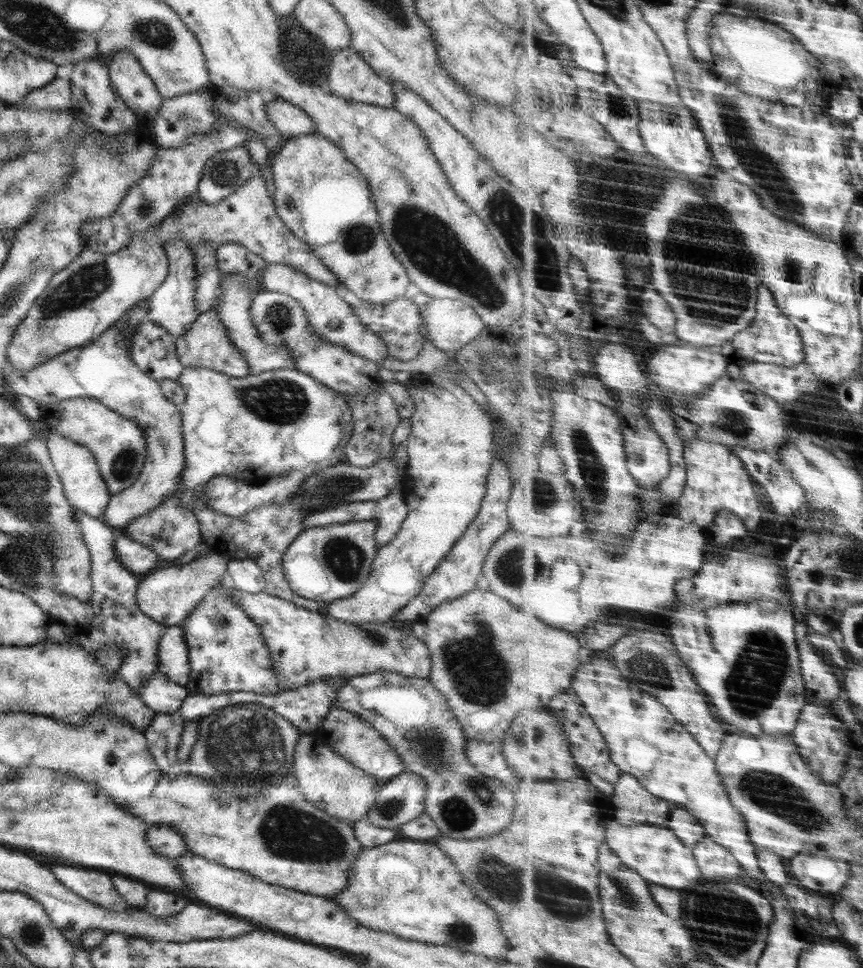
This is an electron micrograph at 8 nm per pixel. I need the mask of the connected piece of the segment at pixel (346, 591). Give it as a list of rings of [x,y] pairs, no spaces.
[[[367,520],[304,529],[283,559],[291,589],[304,598],[327,603],[353,595],[372,572],[371,564],[378,550],[374,532],[376,523]]]

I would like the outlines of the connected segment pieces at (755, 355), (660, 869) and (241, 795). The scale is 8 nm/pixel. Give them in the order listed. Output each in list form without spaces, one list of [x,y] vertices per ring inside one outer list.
[[[760,286],[760,299],[758,300],[758,314],[756,320],[748,330],[742,331],[736,339],[730,340],[724,348],[730,364],[748,364],[752,362],[768,362],[795,368],[807,362],[806,343],[798,325],[782,310],[778,304],[777,296],[770,292],[768,286]]]
[[[612,821],[607,842],[626,867],[636,870],[650,882],[678,889],[686,888],[702,878],[695,853],[671,828],[650,824],[626,826]]]
[[[238,703],[228,705],[224,708],[218,709],[212,714],[201,717],[201,719],[198,721],[198,726],[198,739],[196,739],[196,743],[192,745],[192,751],[190,751],[190,757],[188,757],[188,761],[185,763],[182,762],[182,771],[188,772],[188,774],[192,774],[192,776],[200,776],[200,778],[208,780],[208,782],[210,782],[210,784],[212,784],[216,790],[220,790],[220,792],[228,792],[228,794],[232,794],[234,797],[237,797],[241,800],[256,798],[256,796],[260,796],[260,794],[262,794],[266,788],[269,788],[269,786],[278,784],[284,774],[293,772],[294,748],[296,748],[296,742],[298,742],[298,738],[300,738],[302,734],[300,734],[298,727],[295,727],[292,723],[290,723],[290,720],[278,714],[278,712],[274,711],[274,709],[260,705],[260,703]]]

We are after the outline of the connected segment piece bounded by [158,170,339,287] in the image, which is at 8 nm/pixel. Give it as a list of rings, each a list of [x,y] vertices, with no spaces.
[[[256,170],[256,174],[250,176],[242,186],[236,189],[236,192],[231,192],[230,196],[226,196],[224,200],[218,201],[216,204],[206,204],[195,198],[187,200],[173,214],[160,221],[158,239],[160,239],[162,247],[166,246],[170,235],[180,235],[192,248],[198,246],[198,243],[206,242],[216,245],[242,245],[269,264],[286,264],[288,252],[302,250],[302,252],[310,254],[310,260],[308,260],[303,273],[324,284],[338,286],[336,275],[322,263],[318,255],[312,254],[312,249],[282,222],[276,212],[273,198],[266,191],[265,184],[266,180]]]

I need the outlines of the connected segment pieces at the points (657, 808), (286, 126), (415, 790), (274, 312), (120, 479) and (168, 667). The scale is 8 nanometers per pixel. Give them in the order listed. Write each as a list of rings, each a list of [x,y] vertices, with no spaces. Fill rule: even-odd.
[[[624,773],[616,782],[616,806],[630,808],[630,810],[644,810],[646,816],[654,814],[654,824],[668,824],[672,812],[676,810],[674,801],[666,800],[650,792],[640,779],[633,774]]]
[[[282,99],[266,102],[266,113],[268,119],[274,123],[274,127],[286,138],[317,132],[314,121],[302,108]]]
[[[406,770],[383,784],[365,818],[378,828],[398,828],[425,812],[426,784]]]
[[[260,290],[253,295],[250,305],[250,319],[262,341],[270,345],[288,347],[293,354],[295,369],[312,376],[316,381],[344,395],[371,394],[377,387],[382,387],[383,380],[379,376],[380,366],[348,352],[346,348],[328,344],[324,338],[314,334],[301,304],[291,296],[281,292]]]
[[[81,397],[41,406],[38,425],[48,433],[56,432],[59,436],[88,447],[94,453],[94,459],[98,461],[102,479],[109,486],[111,496],[129,489],[144,466],[147,437],[145,428],[140,427],[135,420],[121,416],[105,404],[98,403],[98,400]]]
[[[181,626],[165,627],[162,639],[158,641],[158,668],[168,679],[183,687],[189,687],[190,683],[190,661],[188,658],[189,647],[185,640],[185,633]]]

